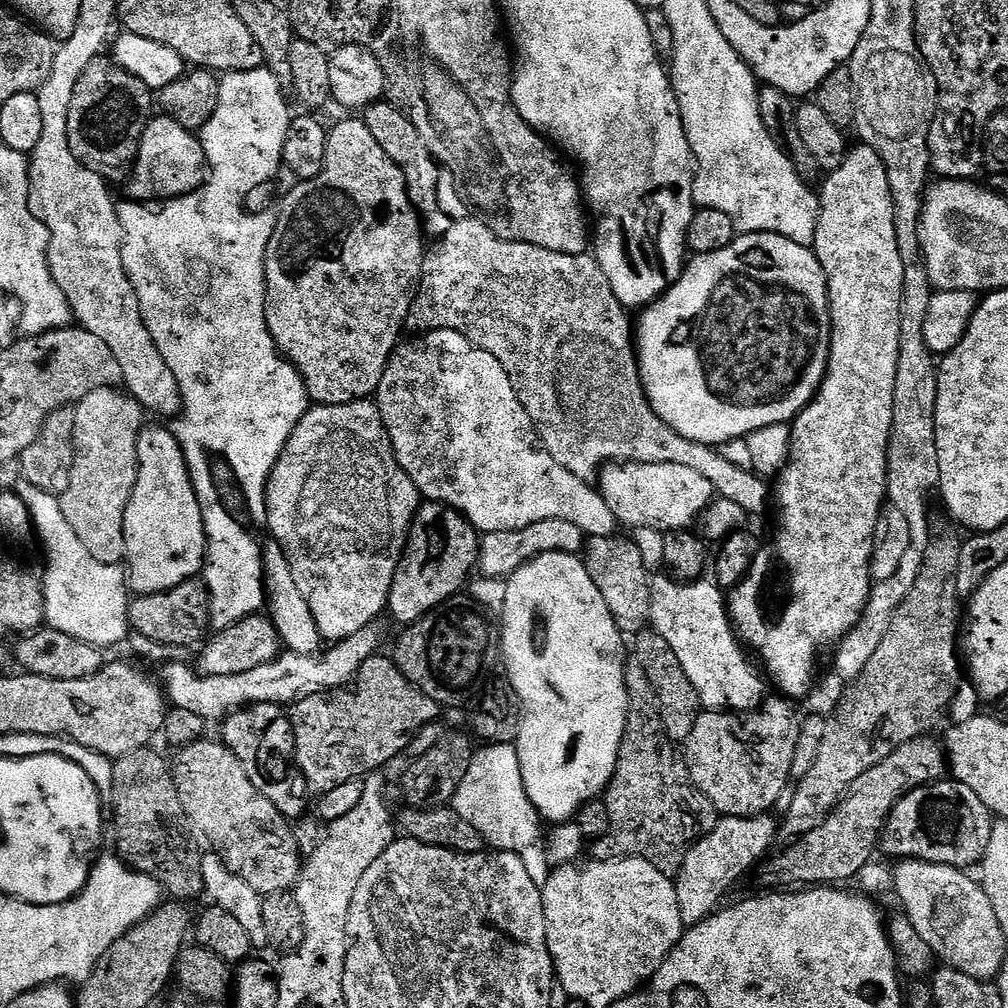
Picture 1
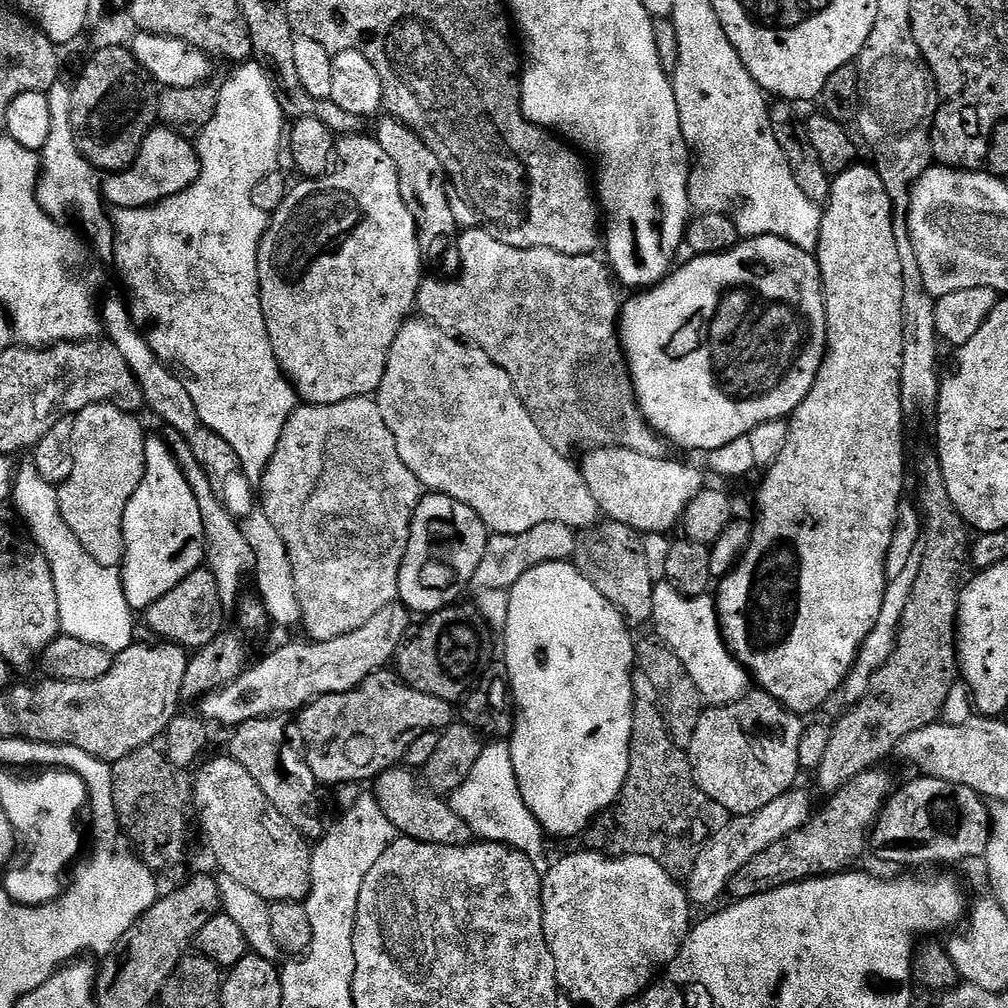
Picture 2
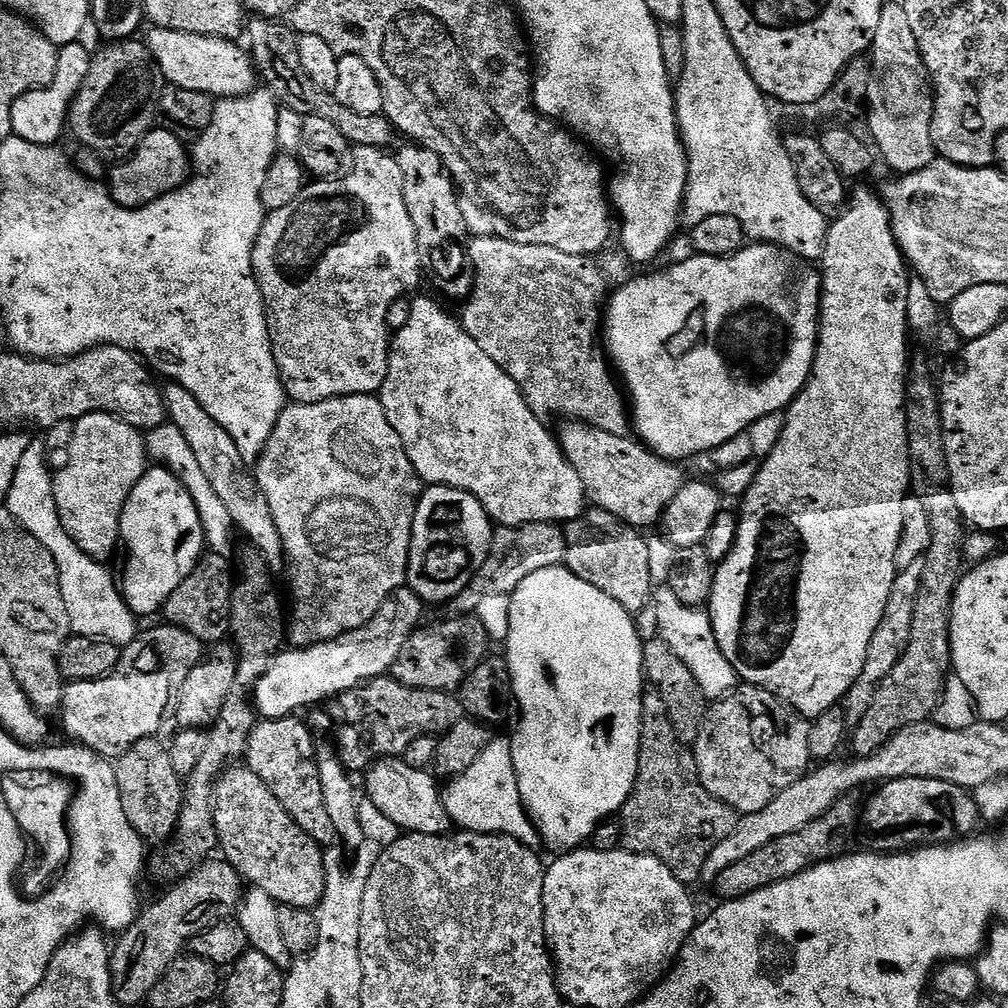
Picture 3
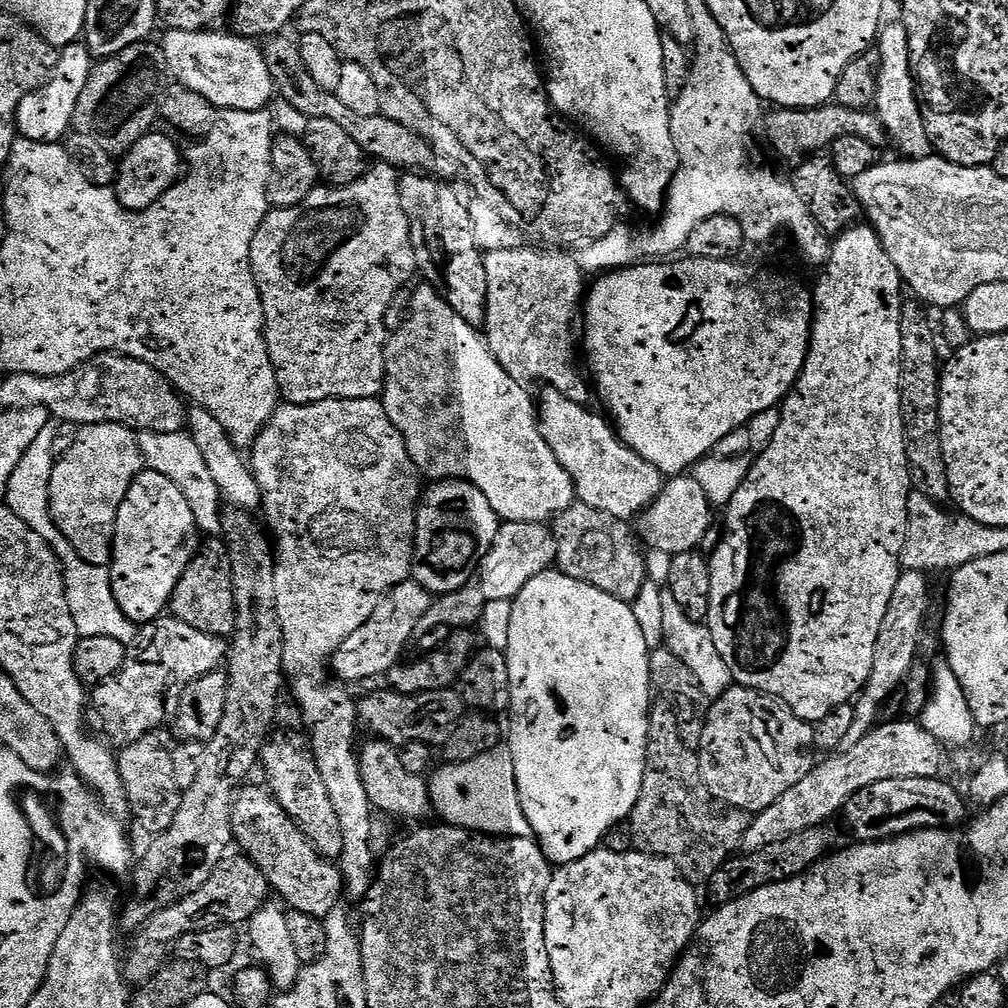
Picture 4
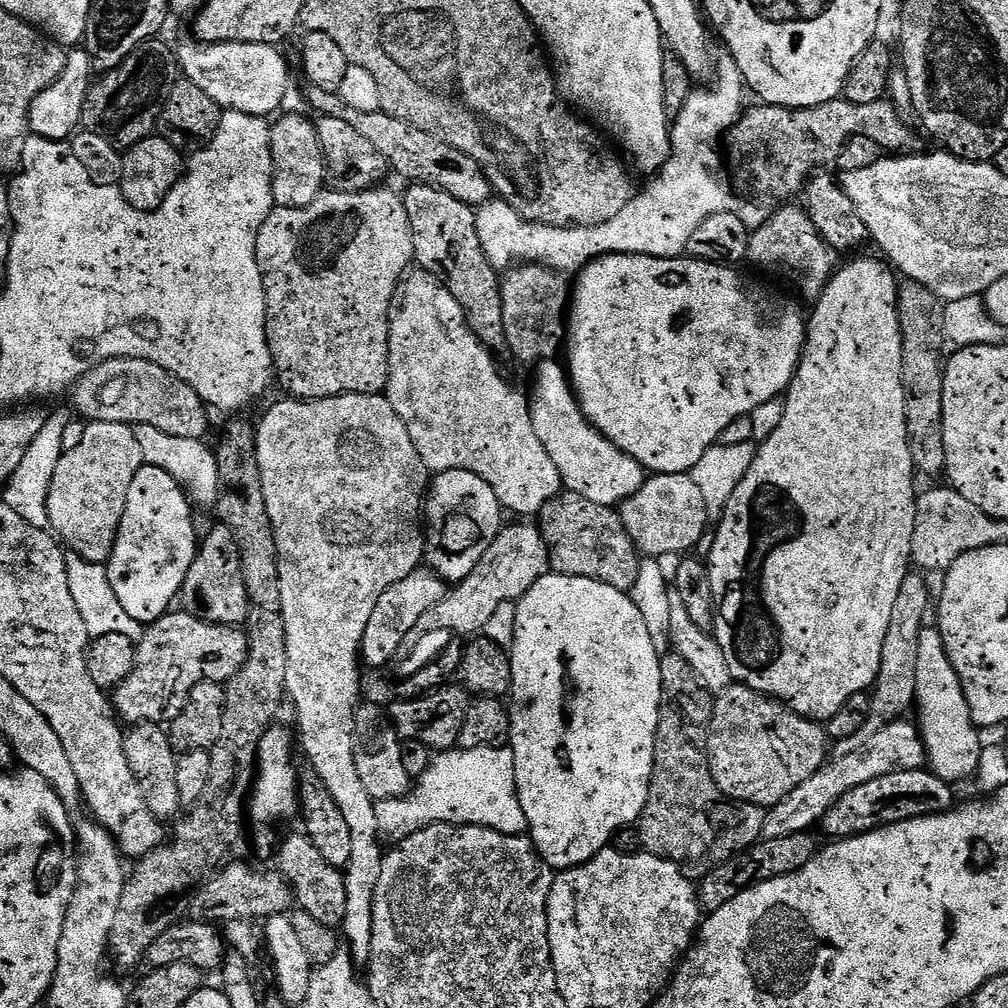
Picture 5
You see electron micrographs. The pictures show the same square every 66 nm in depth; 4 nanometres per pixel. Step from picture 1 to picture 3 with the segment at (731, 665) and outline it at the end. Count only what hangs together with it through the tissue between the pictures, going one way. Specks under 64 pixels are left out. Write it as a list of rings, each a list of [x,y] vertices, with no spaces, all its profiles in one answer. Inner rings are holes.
[[[667,586],[657,587],[654,592],[654,607],[658,614],[658,636],[659,639],[666,642],[666,646],[670,646],[670,650],[674,650],[674,654],[678,654],[678,658],[682,658],[682,662],[686,662],[686,667],[690,670],[690,674],[694,674],[694,678],[698,678],[698,686],[702,686],[702,694],[709,700],[715,702],[723,700],[725,696],[737,691],[738,677],[734,666],[730,666],[730,662],[726,662],[726,654],[722,654],[722,650],[718,646],[718,642],[714,638],[714,630],[712,629],[712,618],[708,615],[703,607],[691,608],[685,603],[678,600],[674,591]]]

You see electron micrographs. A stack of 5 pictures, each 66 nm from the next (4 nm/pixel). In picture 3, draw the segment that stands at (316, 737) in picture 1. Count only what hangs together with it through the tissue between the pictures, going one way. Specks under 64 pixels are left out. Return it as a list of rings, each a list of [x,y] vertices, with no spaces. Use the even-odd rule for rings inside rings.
[[[391,675],[369,680],[358,688],[342,693],[338,704],[335,747],[352,774],[363,773],[385,756],[401,757],[415,739],[443,736],[466,716],[459,695],[402,686],[402,682],[393,680]]]

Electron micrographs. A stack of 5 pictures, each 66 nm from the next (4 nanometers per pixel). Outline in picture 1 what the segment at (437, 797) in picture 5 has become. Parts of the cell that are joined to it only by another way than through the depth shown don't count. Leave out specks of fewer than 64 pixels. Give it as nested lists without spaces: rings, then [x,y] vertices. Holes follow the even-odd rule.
[[[490,744],[481,749],[473,755],[470,770],[466,770],[466,778],[462,778],[462,786],[458,786],[451,807],[462,814],[474,830],[478,830],[489,849],[522,858],[522,866],[526,866],[530,878],[543,886],[548,881],[550,867],[542,843],[542,832],[540,834],[542,821],[524,789],[516,746]]]

